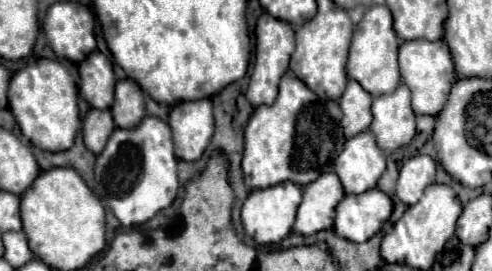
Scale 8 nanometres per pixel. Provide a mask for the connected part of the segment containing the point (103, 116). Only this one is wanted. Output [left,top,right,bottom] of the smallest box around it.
[83,109,115,155]

